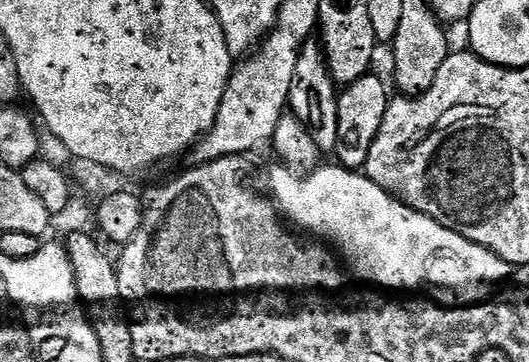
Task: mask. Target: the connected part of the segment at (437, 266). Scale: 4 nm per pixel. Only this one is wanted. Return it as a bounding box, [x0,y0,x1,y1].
[267,163,512,303]

